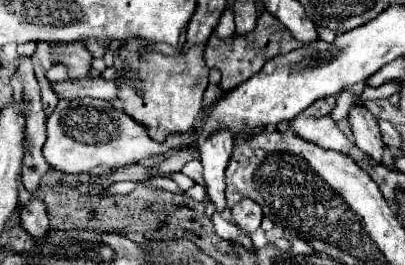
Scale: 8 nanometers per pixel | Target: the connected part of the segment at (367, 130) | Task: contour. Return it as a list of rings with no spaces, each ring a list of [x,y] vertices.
[[[360,100],[350,108],[348,112],[348,122],[354,134],[354,144],[366,152],[370,158],[374,158],[376,162],[380,162],[382,158],[382,138],[380,138],[380,130],[378,130],[378,122],[374,120],[374,116],[364,108],[364,104],[360,104]]]

